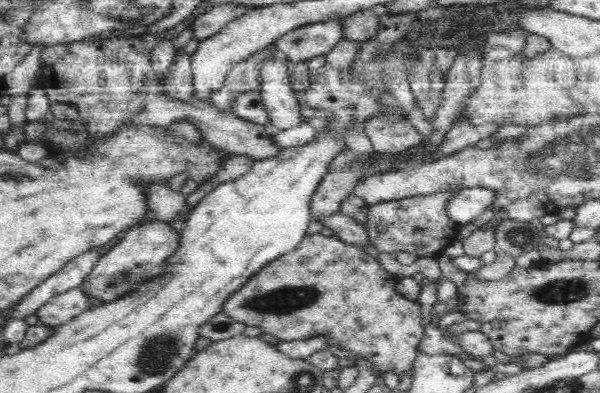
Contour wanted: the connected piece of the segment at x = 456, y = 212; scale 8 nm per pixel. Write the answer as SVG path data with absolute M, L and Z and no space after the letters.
M466 188L458 192L456 196L452 196L445 209L454 222L464 225L482 214L494 200L496 200L496 193L488 188Z

